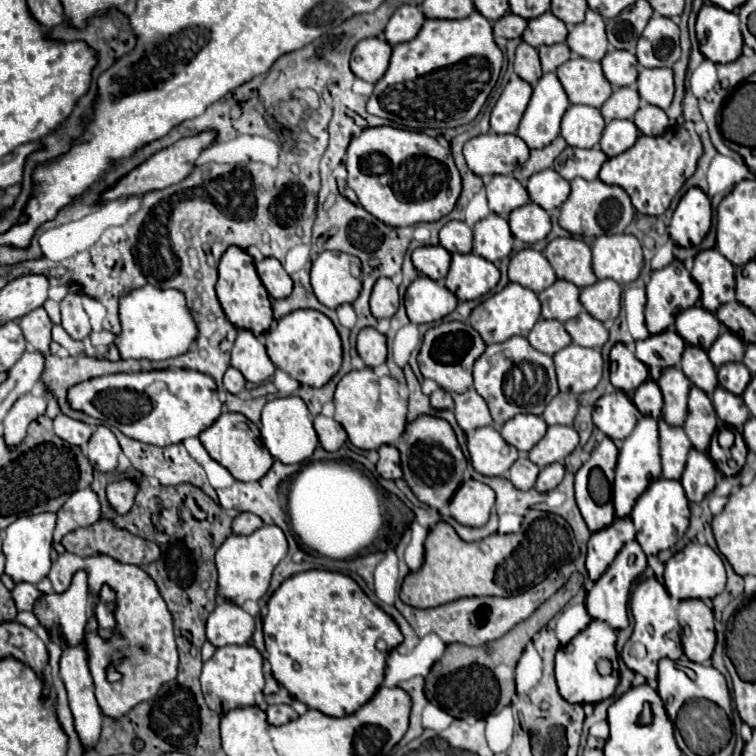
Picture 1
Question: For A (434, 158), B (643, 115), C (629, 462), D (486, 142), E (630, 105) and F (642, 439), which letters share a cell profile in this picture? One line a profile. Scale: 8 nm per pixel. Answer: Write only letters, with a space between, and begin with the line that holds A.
A
B
C F
D
E

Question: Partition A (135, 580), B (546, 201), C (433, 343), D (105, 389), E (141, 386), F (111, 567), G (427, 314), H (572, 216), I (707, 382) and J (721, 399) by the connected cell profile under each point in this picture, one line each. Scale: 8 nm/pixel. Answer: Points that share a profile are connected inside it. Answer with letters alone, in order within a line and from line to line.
A F
B
C
D E
G
H
I
J

